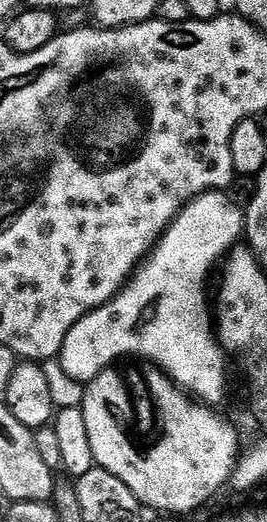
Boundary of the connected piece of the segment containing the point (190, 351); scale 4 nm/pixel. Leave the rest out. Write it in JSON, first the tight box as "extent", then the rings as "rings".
{"extent":[59,191,244,405],"rings":[[[206,191],[204,195],[197,196],[192,199],[188,205],[182,209],[177,218],[173,220],[165,229],[164,235],[157,240],[152,251],[149,252],[147,258],[138,266],[135,274],[130,278],[129,282],[118,291],[116,297],[109,303],[103,304],[99,309],[95,309],[91,313],[87,313],[79,322],[71,329],[71,333],[67,333],[67,337],[63,341],[63,349],[59,356],[59,364],[65,370],[65,375],[69,379],[74,379],[80,385],[87,385],[95,377],[99,377],[99,373],[110,370],[114,366],[116,359],[121,359],[124,355],[138,355],[141,359],[150,359],[148,362],[152,366],[161,368],[182,391],[188,393],[190,396],[196,397],[200,402],[206,405],[221,405],[225,399],[225,362],[227,357],[221,350],[221,346],[215,340],[214,332],[207,324],[201,320],[201,290],[205,287],[205,277],[209,273],[209,269],[213,263],[218,263],[238,244],[242,238],[242,227],[244,225],[244,217],[242,215],[242,208],[236,207],[231,200],[228,199],[228,194],[219,191]]]}

